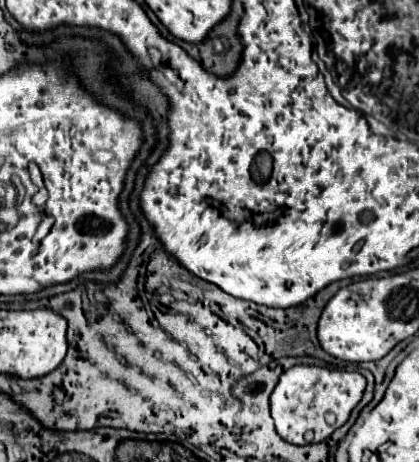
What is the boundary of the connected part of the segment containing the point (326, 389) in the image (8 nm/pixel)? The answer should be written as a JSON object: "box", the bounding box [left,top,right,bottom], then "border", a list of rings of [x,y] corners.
{"box":[270,365,366,445],"border":[[[294,365],[288,371],[284,371],[280,375],[280,381],[276,385],[276,389],[270,395],[270,409],[272,409],[272,419],[276,423],[276,431],[278,435],[292,443],[292,445],[308,445],[308,441],[304,439],[304,435],[308,431],[314,433],[314,441],[322,443],[326,441],[338,427],[342,427],[352,409],[360,403],[362,395],[366,389],[366,379],[356,373],[356,371],[338,371],[338,369],[326,369],[326,367],[312,367],[312,365]]]}

